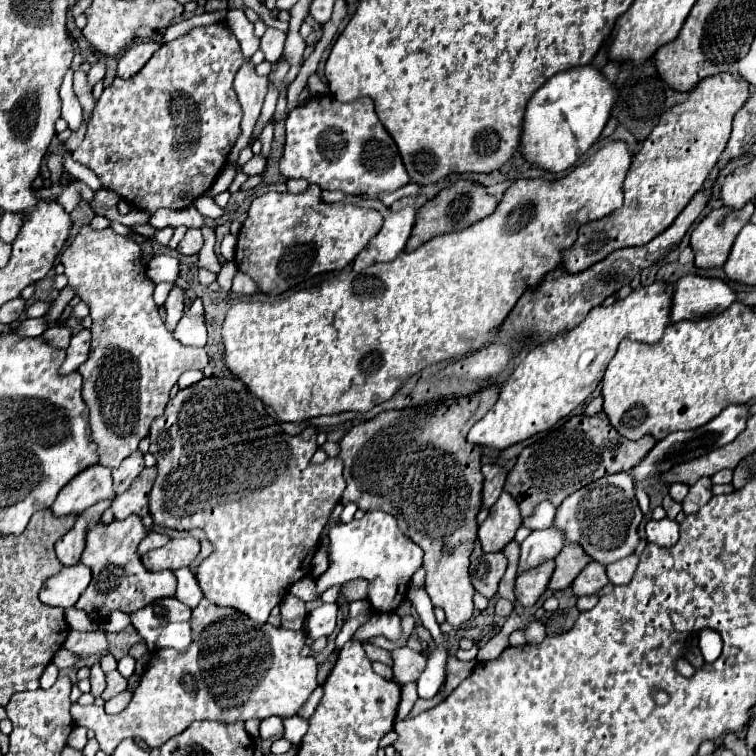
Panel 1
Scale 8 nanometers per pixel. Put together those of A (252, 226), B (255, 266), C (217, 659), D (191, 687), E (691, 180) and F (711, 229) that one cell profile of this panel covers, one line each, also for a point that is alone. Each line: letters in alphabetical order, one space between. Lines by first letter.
A B
C D
E
F

